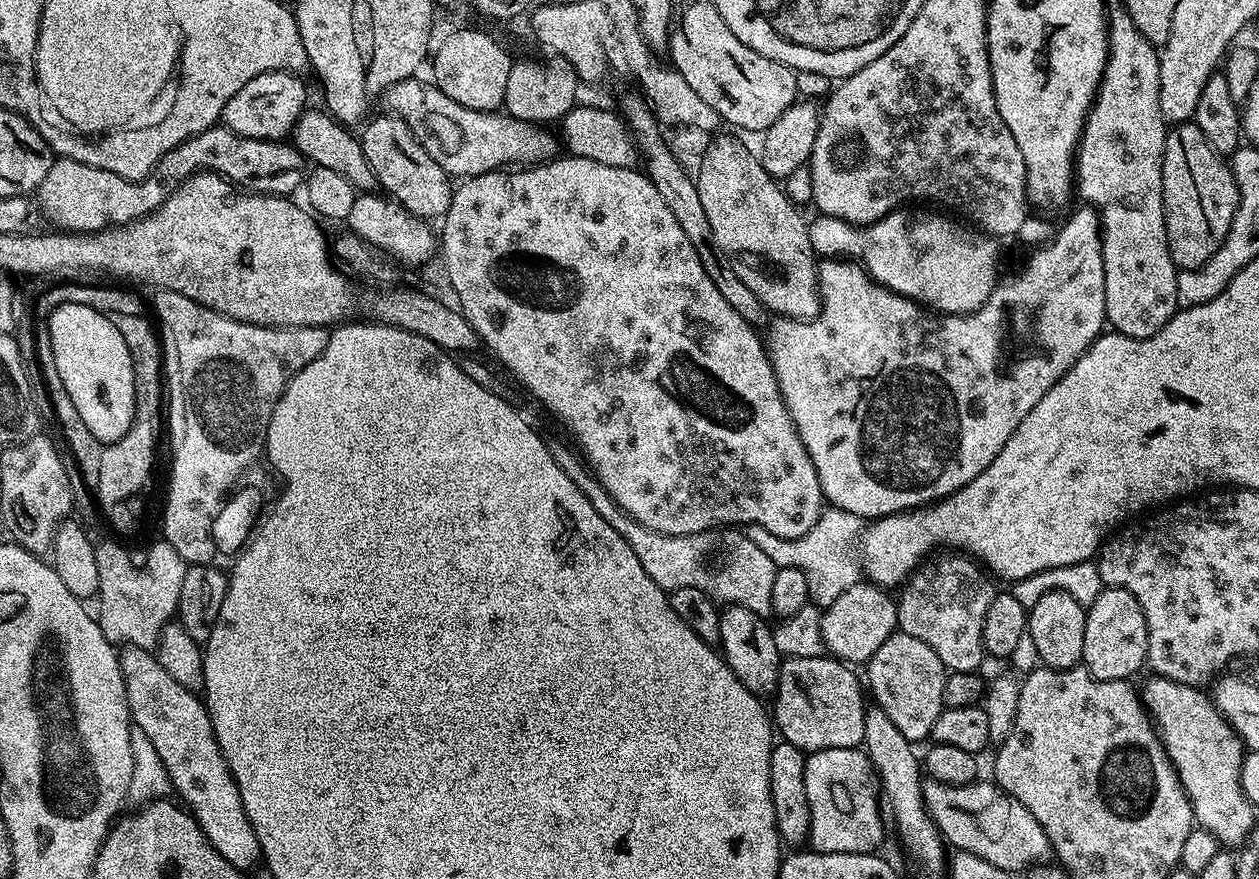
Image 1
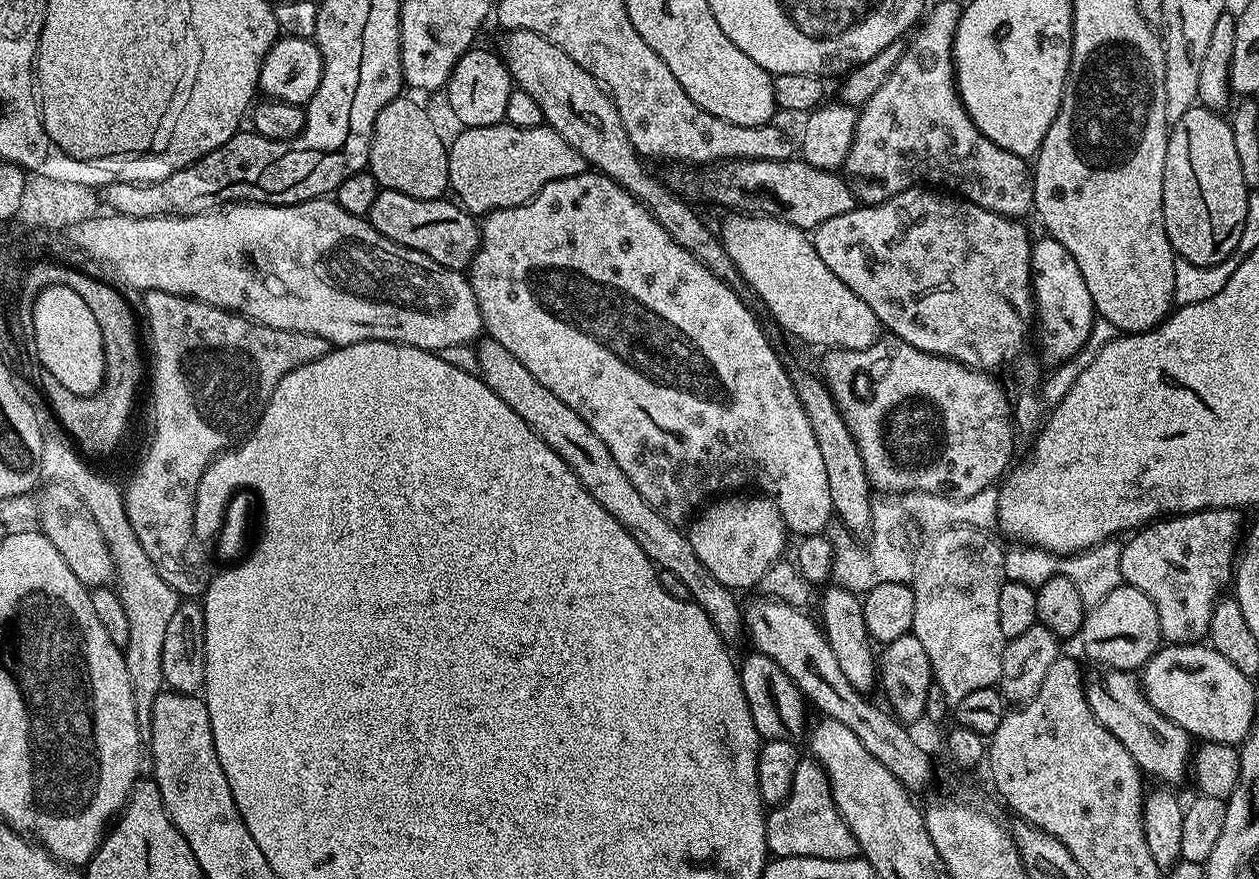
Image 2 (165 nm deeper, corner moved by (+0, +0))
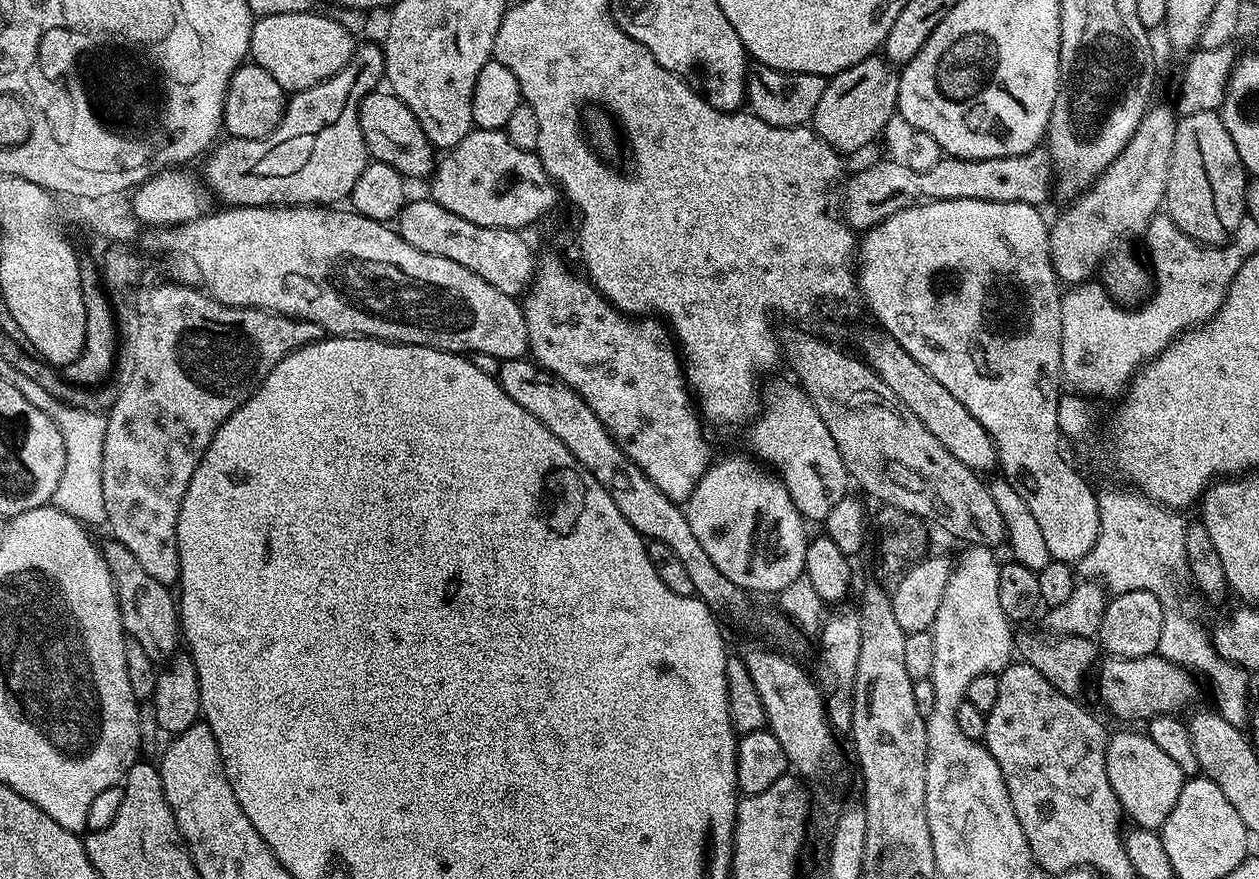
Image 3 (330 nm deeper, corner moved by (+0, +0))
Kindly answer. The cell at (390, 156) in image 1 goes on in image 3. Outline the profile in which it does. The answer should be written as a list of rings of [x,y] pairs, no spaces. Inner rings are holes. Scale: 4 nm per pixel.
[[[377,90],[366,94],[360,103],[358,122],[372,160],[394,166],[394,170],[398,170],[398,174],[405,178],[431,177],[434,171],[433,144],[427,140],[418,119],[391,91]]]

